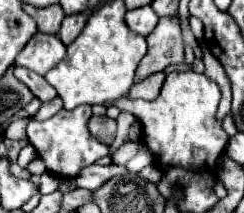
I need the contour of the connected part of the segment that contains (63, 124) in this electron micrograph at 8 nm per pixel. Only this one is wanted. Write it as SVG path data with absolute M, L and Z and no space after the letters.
M77 106L75 110L59 110L53 118L37 122L31 120L27 124L27 138L35 146L39 158L45 162L47 170L59 178L75 178L81 168L91 166L101 156L109 156L111 148L95 140L87 130L87 120L91 116L91 108Z

